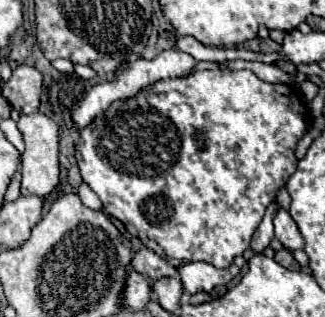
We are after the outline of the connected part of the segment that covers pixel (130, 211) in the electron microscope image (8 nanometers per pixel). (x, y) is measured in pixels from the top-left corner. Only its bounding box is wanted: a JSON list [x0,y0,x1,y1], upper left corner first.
[75,69,309,269]

